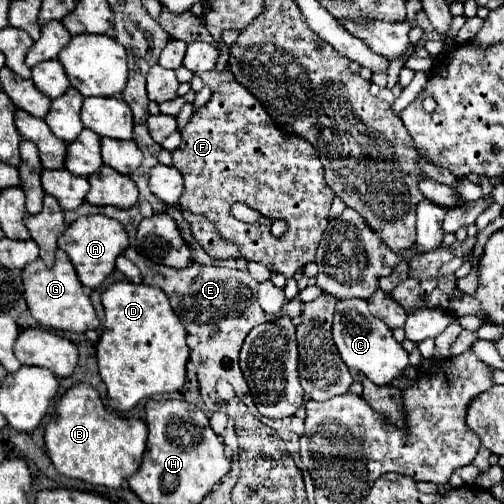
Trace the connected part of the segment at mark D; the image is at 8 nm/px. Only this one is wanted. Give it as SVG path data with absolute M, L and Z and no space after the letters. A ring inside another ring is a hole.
M112 283L102 295L106 313L104 333L96 345L96 361L102 381L108 387L108 407L118 413L130 411L140 399L174 393L186 379L186 329L172 313L166 293L146 283Z

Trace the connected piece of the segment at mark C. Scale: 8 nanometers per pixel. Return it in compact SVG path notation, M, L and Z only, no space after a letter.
M342 299L336 303L332 339L340 351L340 357L352 371L364 373L376 385L388 385L392 379L402 375L402 369L408 367L408 353L392 337L392 331L368 311L364 299Z

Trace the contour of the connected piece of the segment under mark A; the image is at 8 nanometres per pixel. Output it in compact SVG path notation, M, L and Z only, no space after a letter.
M86 215L78 217L72 225L66 227L66 231L58 237L58 247L68 253L82 285L96 289L114 271L116 257L122 255L128 247L128 235L122 223L118 223L116 219L110 219L106 215Z

